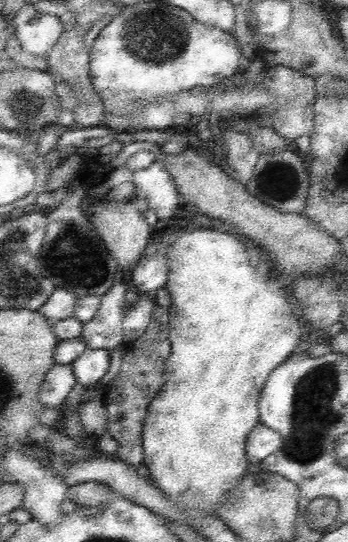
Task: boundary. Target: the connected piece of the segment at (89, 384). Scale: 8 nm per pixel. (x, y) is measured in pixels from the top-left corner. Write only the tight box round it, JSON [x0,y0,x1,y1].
[71,348,110,390]

